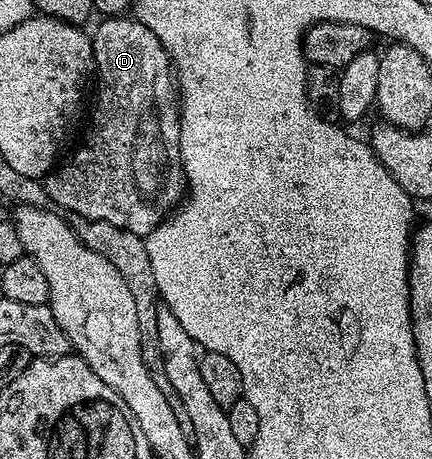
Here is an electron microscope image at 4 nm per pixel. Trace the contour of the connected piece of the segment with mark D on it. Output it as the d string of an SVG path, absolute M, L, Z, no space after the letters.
M104 17L96 27L96 35L91 36L92 57L94 60L94 87L96 83L96 108L92 111L92 132L88 140L72 155L72 160L59 169L53 170L46 179L46 195L57 203L55 206L61 212L73 211L80 219L93 219L94 221L106 221L110 225L118 225L118 229L126 229L130 233L147 237L150 232L169 218L170 212L177 206L185 192L184 163L180 159L180 112L178 110L178 88L174 82L172 63L168 60L166 49L162 49L162 41L146 29L135 17Z

